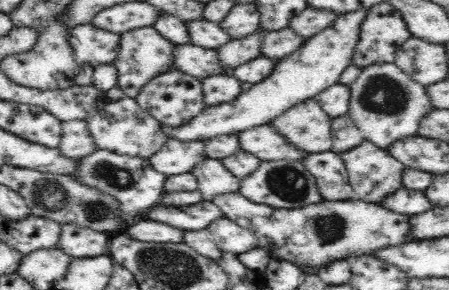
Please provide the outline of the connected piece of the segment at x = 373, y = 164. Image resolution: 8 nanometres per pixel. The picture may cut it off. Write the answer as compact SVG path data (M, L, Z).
M365 140L361 145L349 151L338 152L338 154L344 161L349 183L353 186L356 195L355 199L379 204L387 195L391 195L393 191L401 187L401 173L405 166L401 165L397 159L393 159L393 156L386 150L377 147L369 140Z

